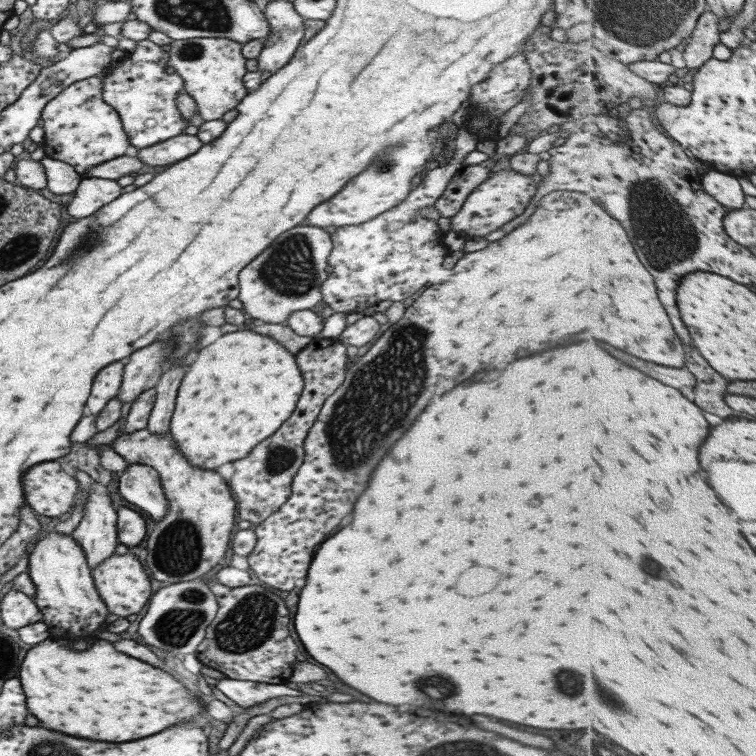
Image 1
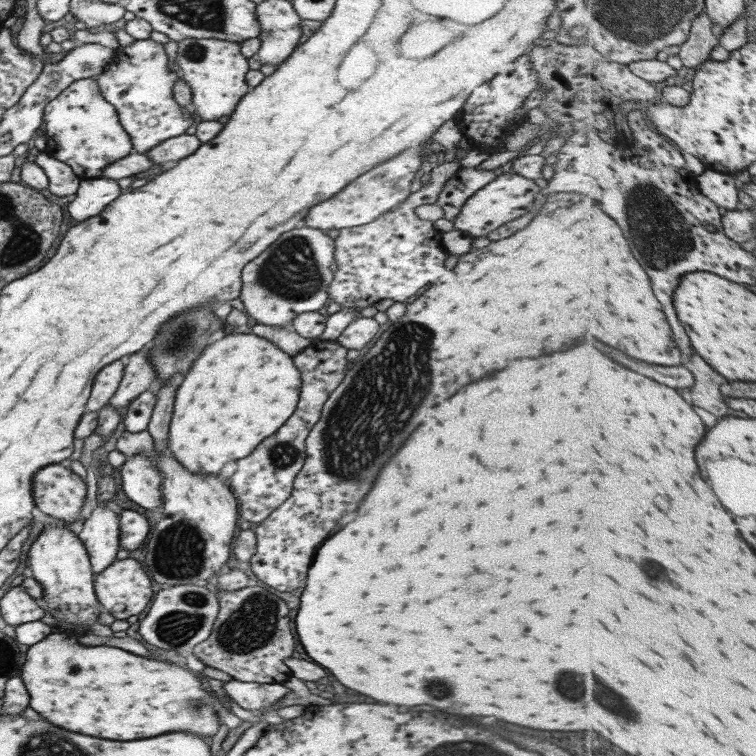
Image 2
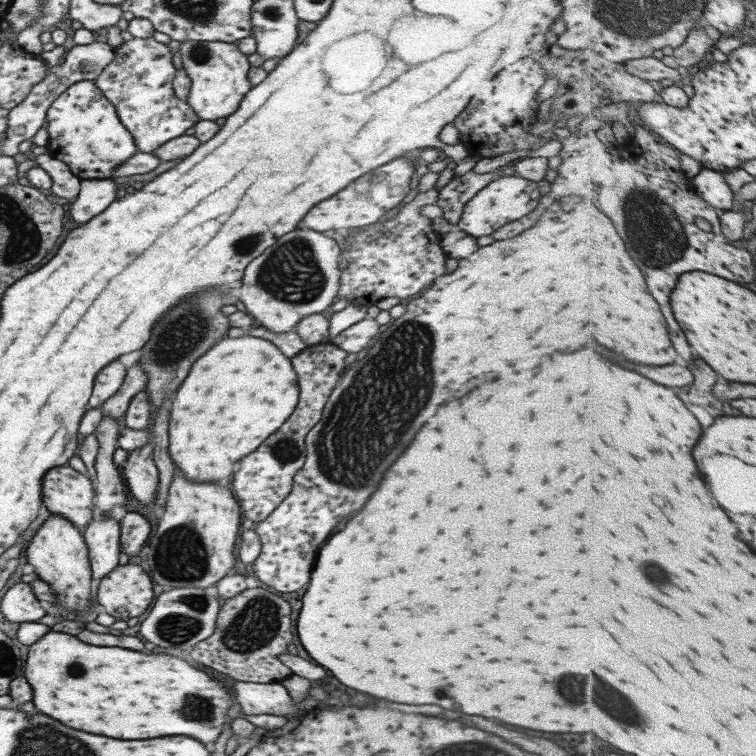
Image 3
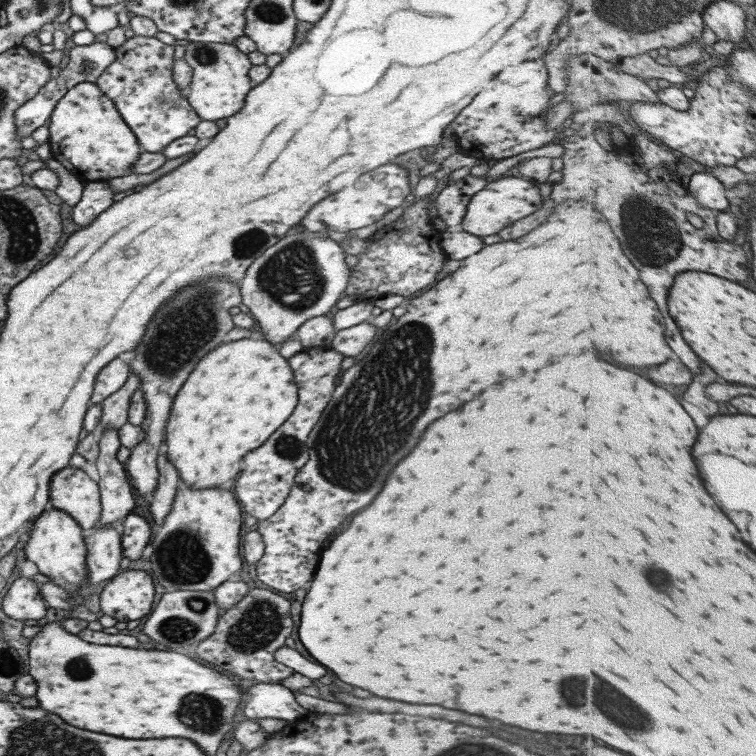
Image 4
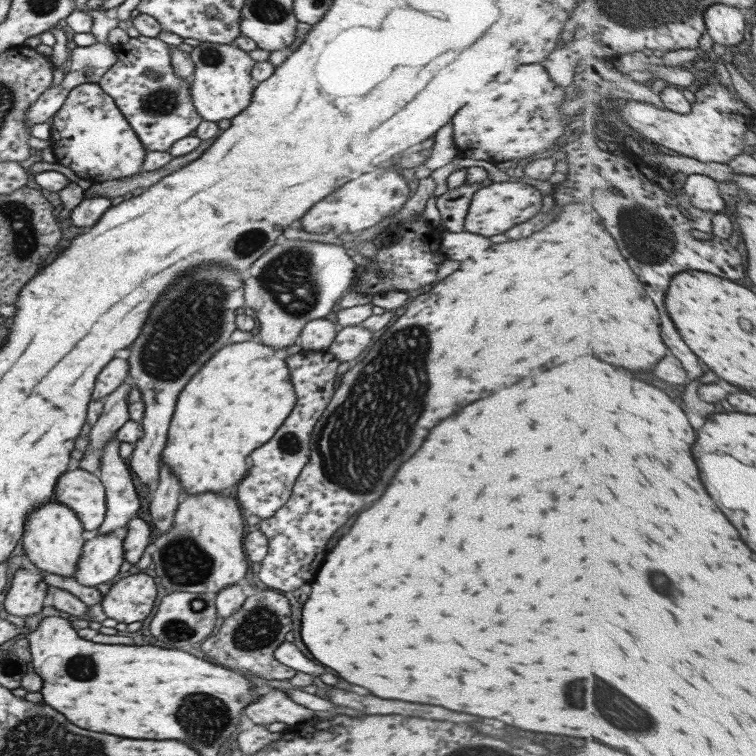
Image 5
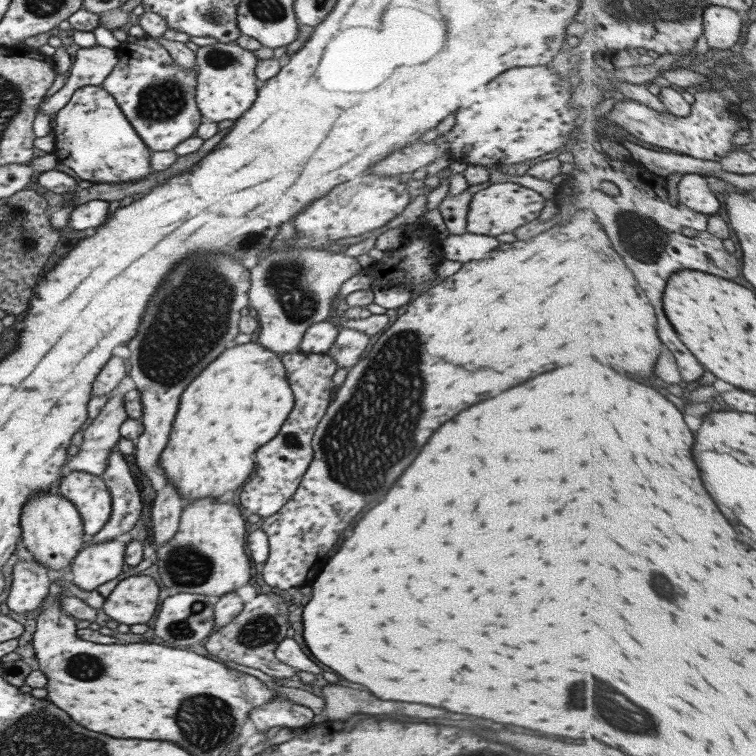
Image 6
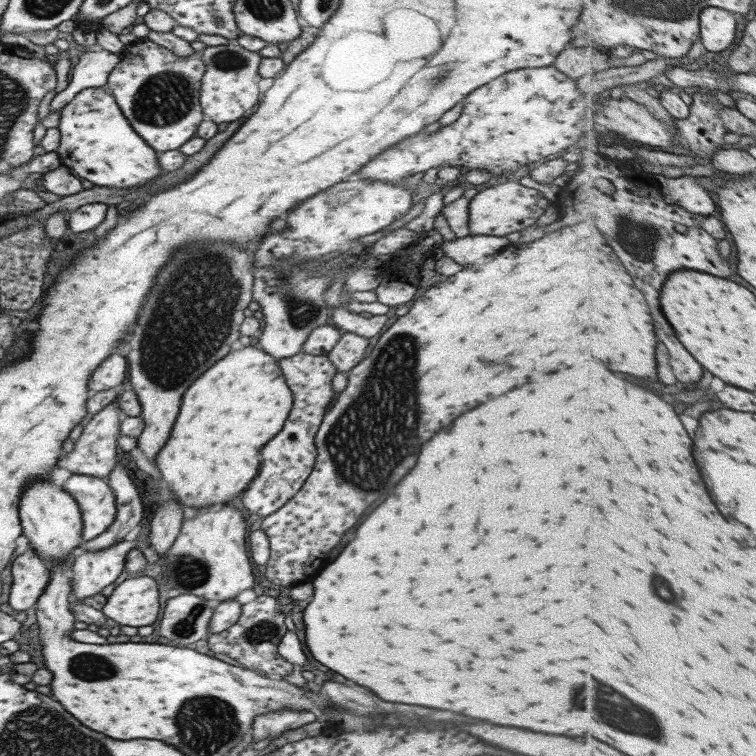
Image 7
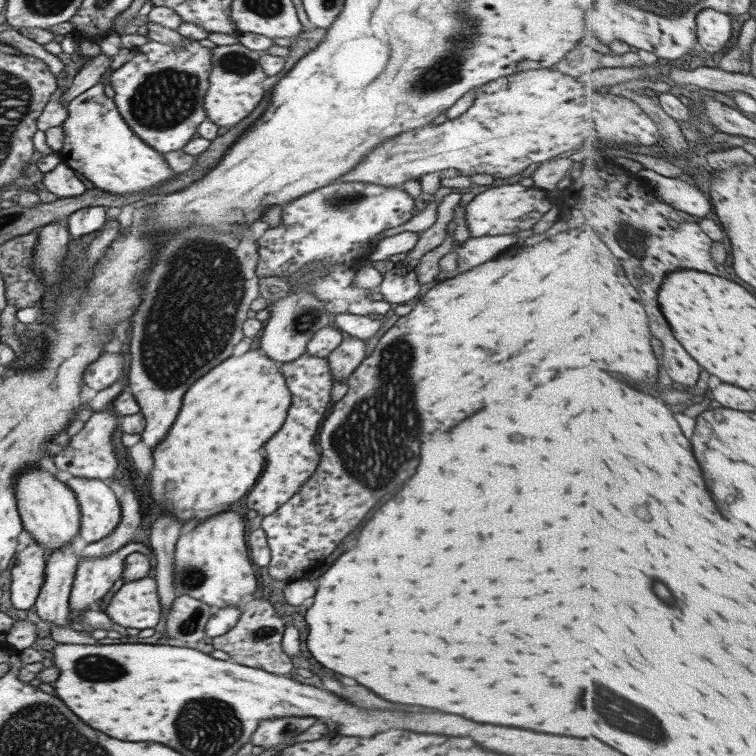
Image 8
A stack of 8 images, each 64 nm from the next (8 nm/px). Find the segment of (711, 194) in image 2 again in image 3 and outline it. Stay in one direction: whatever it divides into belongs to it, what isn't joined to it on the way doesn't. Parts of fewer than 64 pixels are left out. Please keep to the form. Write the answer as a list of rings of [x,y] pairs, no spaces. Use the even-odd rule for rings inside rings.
[[[702,168],[692,179],[692,185],[701,198],[722,212],[731,211],[733,199],[737,199],[733,188],[725,180],[725,174],[713,169]]]

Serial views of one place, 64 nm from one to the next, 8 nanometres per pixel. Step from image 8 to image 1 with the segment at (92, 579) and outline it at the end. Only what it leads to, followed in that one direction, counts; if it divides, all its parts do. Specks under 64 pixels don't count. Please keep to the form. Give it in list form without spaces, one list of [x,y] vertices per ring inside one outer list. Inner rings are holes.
[[[75,469],[71,472],[75,479],[77,479],[78,493],[86,493],[85,507],[83,507],[83,517],[77,524],[77,528],[70,534],[71,538],[75,539],[77,545],[83,549],[85,560],[88,568],[95,569],[98,565],[101,565],[109,556],[112,556],[115,546],[118,544],[117,530],[116,530],[116,512],[112,507],[112,502],[107,494],[96,494],[94,491],[94,481],[85,472]],[[85,489],[85,492],[83,492]]]

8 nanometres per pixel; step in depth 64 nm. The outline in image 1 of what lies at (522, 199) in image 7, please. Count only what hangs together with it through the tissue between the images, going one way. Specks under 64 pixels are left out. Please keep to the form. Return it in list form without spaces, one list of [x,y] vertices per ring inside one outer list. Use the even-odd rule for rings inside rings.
[[[511,169],[491,172],[485,178],[485,182],[481,182],[477,188],[469,192],[457,214],[449,218],[449,230],[466,238],[485,237],[489,232],[497,230],[505,222],[521,214],[535,194],[535,190],[537,190],[537,184],[529,176]]]

